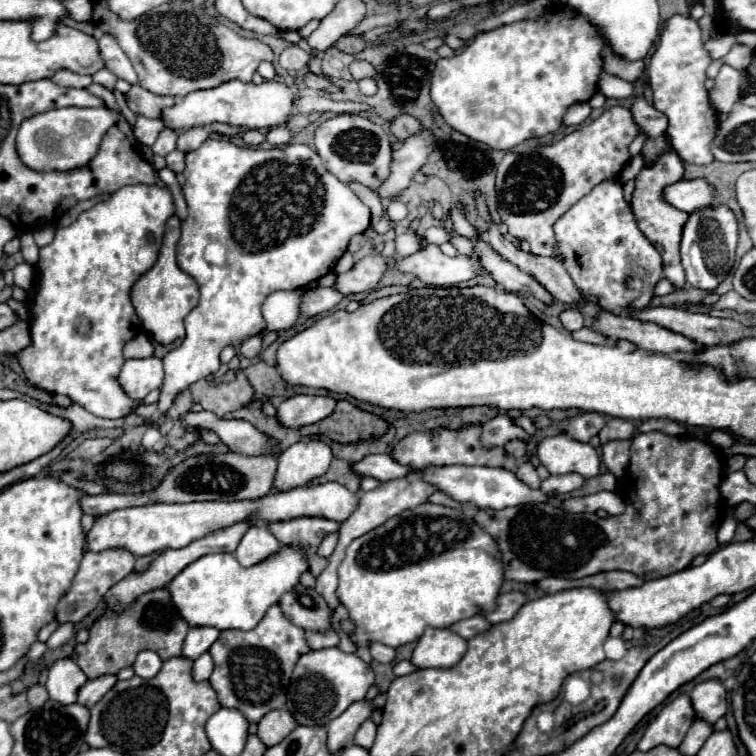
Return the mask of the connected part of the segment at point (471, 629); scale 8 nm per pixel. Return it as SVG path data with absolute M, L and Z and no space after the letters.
M472 616L472 618L466 618L466 620L458 620L456 624L452 624L448 630L450 632L456 632L458 636L462 638L472 638L484 630L488 630L490 624L484 620L484 616Z

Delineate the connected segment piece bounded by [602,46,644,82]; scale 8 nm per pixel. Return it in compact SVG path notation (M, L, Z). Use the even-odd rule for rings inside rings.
M608 46L602 48L602 60L604 60L604 72L608 72L612 76L618 76L626 82L636 82L644 74L644 62L642 60L628 62L628 60L620 58L618 54L614 54Z

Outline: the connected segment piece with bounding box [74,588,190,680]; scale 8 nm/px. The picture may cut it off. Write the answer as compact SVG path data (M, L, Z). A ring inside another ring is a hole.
M168 588L152 590L142 594L134 606L120 614L104 612L90 628L90 640L86 644L76 644L76 664L92 680L102 674L118 674L118 670L132 666L136 654L142 650L154 650L162 660L170 660L182 654L182 642L188 630L190 626L178 616L174 604L170 602Z

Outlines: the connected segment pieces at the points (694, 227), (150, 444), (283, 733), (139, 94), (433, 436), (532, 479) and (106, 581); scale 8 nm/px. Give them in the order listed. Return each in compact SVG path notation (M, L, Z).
M704 208L690 214L682 232L682 266L686 272L686 282L694 288L714 292L716 286L730 272L730 258L734 258L738 242L738 222L730 208Z
M156 420L150 422L150 428L146 428L146 432L144 432L144 440L142 440L142 446L148 448L148 450L158 450L158 448L166 446L166 438L160 434Z
M272 710L258 722L256 734L266 746L274 746L282 742L294 728L296 728L296 722L288 710Z
M134 84L126 94L126 104L134 114L142 114L146 118L160 118L160 110L174 104L172 96L158 96L144 90L140 84Z
M468 426L462 430L436 430L430 434L414 432L406 438L402 438L394 452L392 458L396 458L400 464L408 464L414 470L422 466L444 466L444 464L480 464L480 466L502 466L504 460L504 450L502 448L492 448L492 450L482 450L480 442L480 426Z
M524 462L524 464L518 468L516 476L518 476L526 486L530 486L530 488L540 488L540 478L538 478L538 474L536 474L536 468L534 468L530 462Z
M92 550L84 552L84 558L80 562L80 570L76 572L70 590L60 598L58 606L56 606L56 620L60 624L64 622L80 622L84 616L88 616L104 598L104 594L108 592L110 586L114 586L116 582L120 582L122 578L126 578L132 570L134 570L134 554L126 552L126 550L104 550L94 554Z

